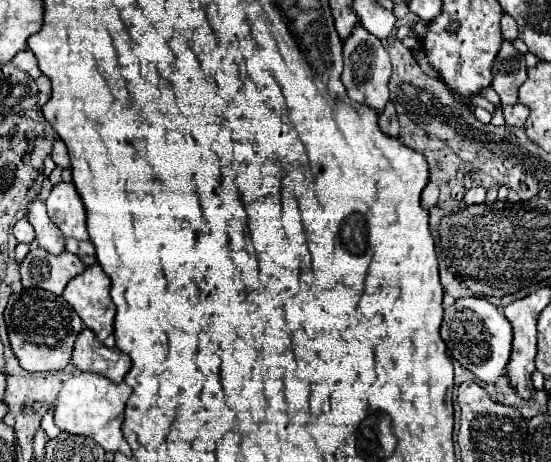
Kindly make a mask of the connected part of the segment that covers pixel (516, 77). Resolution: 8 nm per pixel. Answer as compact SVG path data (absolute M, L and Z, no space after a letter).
M508 40L502 42L502 48L494 60L494 80L492 88L500 94L502 104L518 102L518 88L526 80L526 62Z

